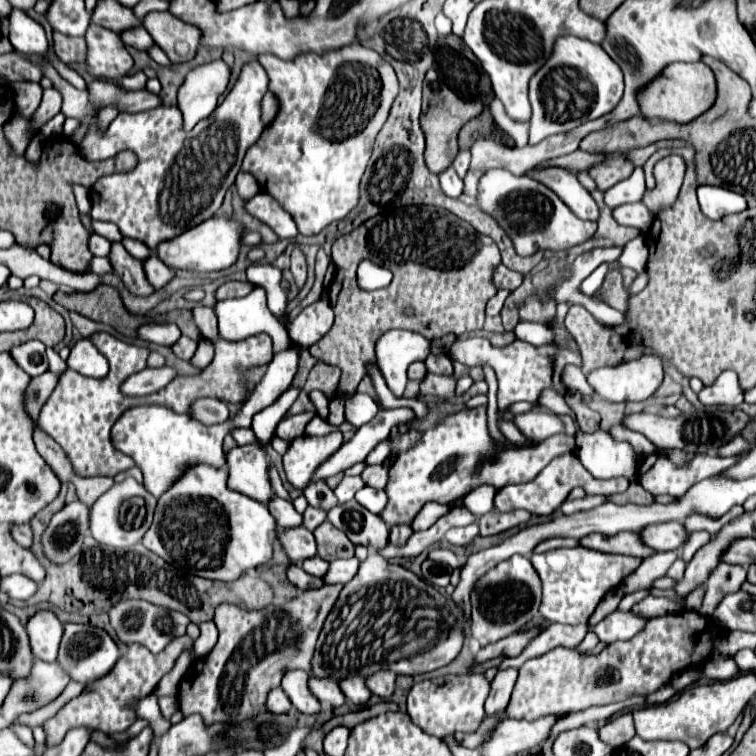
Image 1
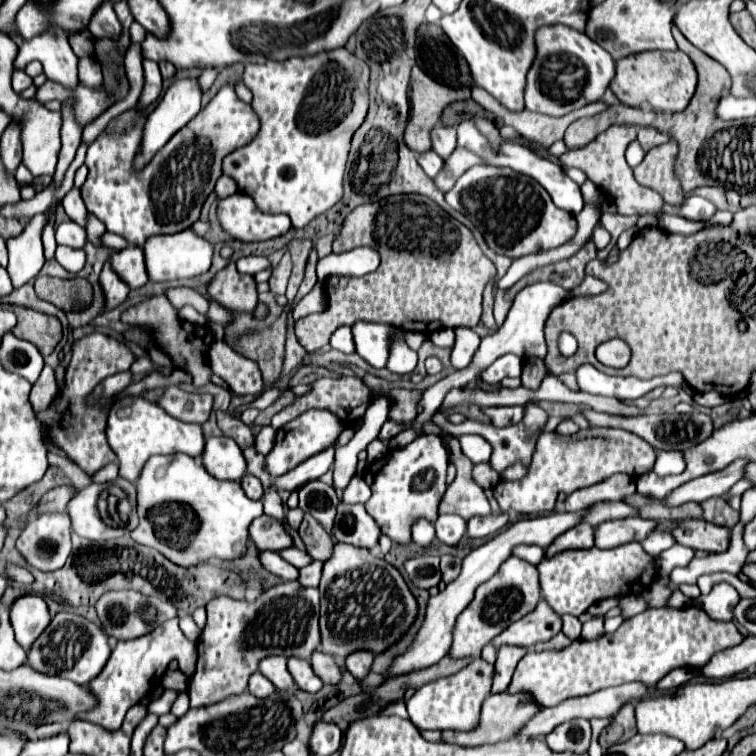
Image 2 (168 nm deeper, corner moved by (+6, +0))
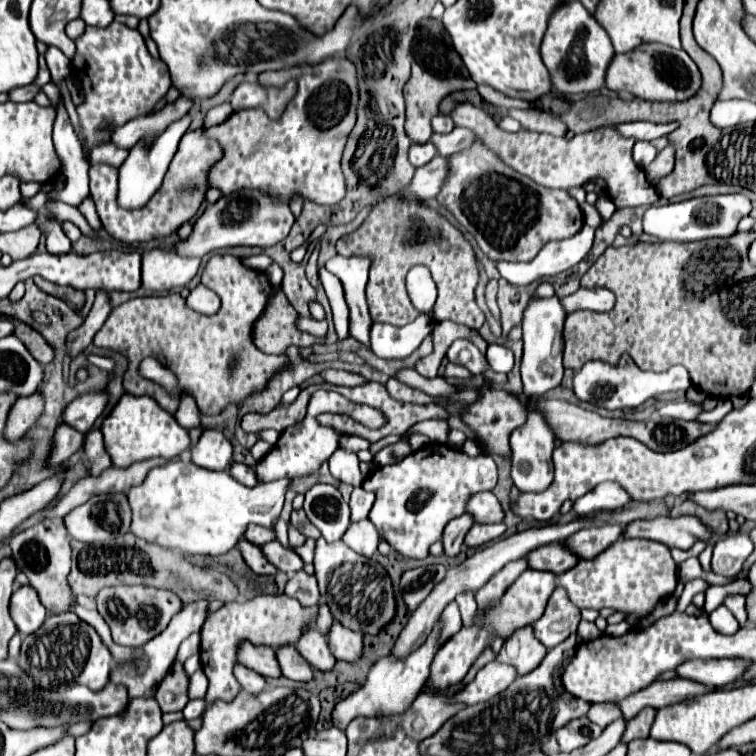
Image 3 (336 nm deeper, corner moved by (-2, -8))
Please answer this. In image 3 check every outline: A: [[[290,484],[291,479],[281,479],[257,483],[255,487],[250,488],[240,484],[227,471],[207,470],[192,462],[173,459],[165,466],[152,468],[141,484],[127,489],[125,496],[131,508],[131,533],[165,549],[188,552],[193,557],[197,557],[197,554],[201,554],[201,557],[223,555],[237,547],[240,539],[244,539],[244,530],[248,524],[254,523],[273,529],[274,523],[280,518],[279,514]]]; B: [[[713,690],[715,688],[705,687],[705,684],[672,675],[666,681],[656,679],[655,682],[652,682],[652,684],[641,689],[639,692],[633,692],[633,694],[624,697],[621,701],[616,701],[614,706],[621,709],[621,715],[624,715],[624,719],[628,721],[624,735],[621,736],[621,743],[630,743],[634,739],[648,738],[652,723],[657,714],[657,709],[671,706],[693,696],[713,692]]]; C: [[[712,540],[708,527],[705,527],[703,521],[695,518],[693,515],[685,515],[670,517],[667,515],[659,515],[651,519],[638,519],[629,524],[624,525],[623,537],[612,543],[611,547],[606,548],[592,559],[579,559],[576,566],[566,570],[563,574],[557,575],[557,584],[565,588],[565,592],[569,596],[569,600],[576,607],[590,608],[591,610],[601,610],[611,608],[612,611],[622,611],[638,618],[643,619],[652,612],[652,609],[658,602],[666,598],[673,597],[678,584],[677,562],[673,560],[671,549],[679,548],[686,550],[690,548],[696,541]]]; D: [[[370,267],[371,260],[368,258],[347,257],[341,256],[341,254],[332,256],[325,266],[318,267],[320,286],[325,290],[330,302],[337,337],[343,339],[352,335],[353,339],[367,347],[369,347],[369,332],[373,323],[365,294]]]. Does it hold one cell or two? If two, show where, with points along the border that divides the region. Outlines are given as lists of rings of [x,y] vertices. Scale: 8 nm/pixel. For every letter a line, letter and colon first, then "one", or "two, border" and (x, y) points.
A: one
B: two, border (656, 709), (651, 706), (644, 707), (628, 721)
C: two, border (622, 538), (654, 539), (664, 543), (670, 549)
D: two, border (325, 266), (341, 283), (348, 311), (349, 334)

